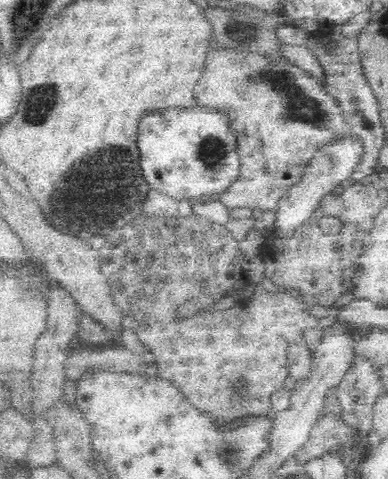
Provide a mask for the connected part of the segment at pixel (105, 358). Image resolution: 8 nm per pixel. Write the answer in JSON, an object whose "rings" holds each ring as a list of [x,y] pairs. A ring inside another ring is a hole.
{"rings":[[[79,349],[73,351],[65,359],[65,379],[73,383],[77,389],[77,381],[83,375],[95,375],[95,373],[127,373],[141,374],[147,369],[141,354],[135,355],[127,349],[101,349],[101,351],[89,351]]]}

